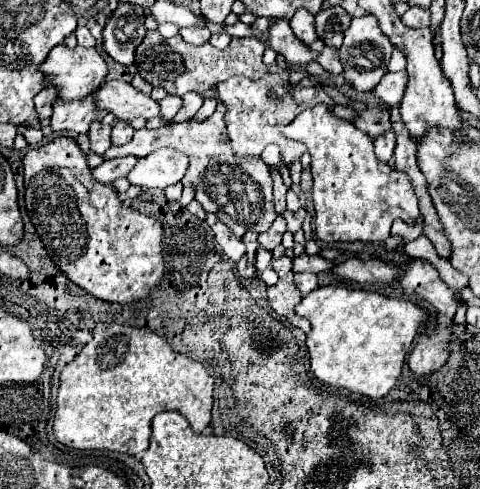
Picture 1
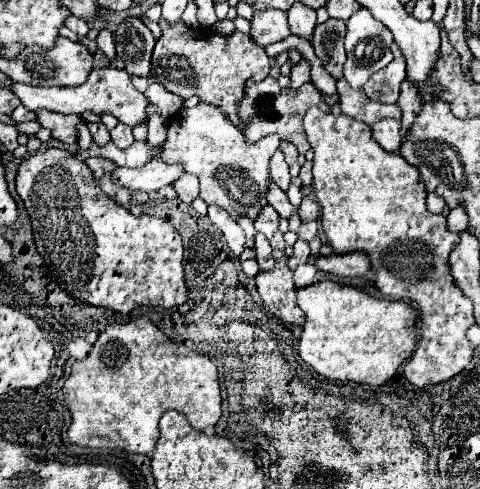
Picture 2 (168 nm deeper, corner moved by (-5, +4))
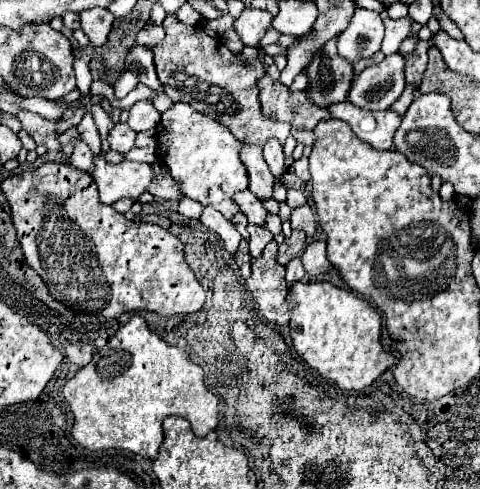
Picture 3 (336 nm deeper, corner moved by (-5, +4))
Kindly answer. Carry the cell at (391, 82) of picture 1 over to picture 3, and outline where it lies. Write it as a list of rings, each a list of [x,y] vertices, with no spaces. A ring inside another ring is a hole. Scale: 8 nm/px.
[[[387,55],[381,63],[363,69],[349,87],[347,101],[365,111],[385,111],[403,93],[405,87],[405,59]]]

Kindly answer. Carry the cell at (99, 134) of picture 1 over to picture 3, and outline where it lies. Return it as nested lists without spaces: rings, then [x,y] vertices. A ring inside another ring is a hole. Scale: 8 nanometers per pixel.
[[[87,101],[85,107],[87,107],[87,113],[85,113],[83,121],[79,123],[77,131],[79,131],[81,139],[83,139],[83,143],[87,143],[89,149],[91,149],[95,155],[99,155],[99,153],[101,153],[101,137],[99,137],[99,131],[97,131],[97,127],[95,127],[95,123],[93,123],[93,117],[91,117],[91,103]]]

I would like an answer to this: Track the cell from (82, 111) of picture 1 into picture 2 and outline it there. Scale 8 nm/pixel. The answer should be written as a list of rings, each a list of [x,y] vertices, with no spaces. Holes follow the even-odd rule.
[[[47,109],[37,111],[37,121],[41,127],[51,129],[53,137],[65,143],[75,143],[77,141],[77,129],[81,123],[85,123],[83,117],[75,115],[63,115],[63,113],[51,113]]]

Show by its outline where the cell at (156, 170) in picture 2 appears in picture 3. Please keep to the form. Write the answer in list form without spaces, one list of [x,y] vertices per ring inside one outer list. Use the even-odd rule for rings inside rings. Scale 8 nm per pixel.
[[[103,155],[95,157],[95,167],[93,171],[89,171],[89,175],[95,179],[99,201],[105,205],[113,205],[123,197],[137,199],[153,179],[151,165],[147,163],[123,161],[119,165],[113,165],[107,163]]]

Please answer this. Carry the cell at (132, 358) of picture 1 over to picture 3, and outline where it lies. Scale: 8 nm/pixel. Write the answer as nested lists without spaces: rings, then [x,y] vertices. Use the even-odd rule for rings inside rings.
[[[133,315],[127,325],[123,325],[117,335],[109,341],[103,351],[97,351],[91,363],[77,371],[77,375],[65,383],[63,397],[71,405],[75,417],[71,435],[89,451],[103,449],[125,449],[141,457],[157,457],[157,451],[163,443],[163,419],[167,415],[183,417],[191,423],[191,429],[197,437],[205,437],[217,427],[217,405],[219,399],[205,387],[203,369],[191,363],[189,355],[173,345],[167,345],[159,339],[145,323],[143,317]]]

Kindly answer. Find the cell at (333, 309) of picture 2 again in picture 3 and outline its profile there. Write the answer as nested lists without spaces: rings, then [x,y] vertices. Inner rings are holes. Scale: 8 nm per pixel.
[[[327,281],[317,283],[293,283],[287,293],[287,301],[293,303],[291,309],[291,339],[295,351],[307,361],[309,367],[317,369],[319,375],[325,379],[331,379],[339,385],[343,391],[361,391],[369,387],[381,373],[385,373],[389,367],[397,363],[397,359],[391,355],[391,351],[385,351],[381,345],[381,321],[379,313],[363,299],[355,297],[351,291],[339,289]]]

